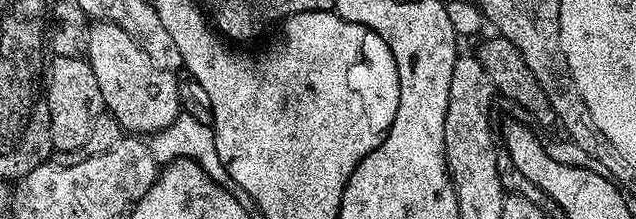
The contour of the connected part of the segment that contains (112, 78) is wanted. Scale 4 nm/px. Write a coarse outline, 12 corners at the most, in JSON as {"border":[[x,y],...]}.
{"border":[[113,21],[84,56],[108,113],[152,135],[182,112],[178,78]]}

